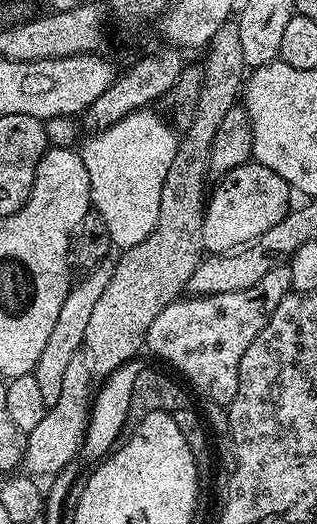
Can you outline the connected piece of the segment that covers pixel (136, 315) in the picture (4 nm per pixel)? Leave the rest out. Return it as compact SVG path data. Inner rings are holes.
M227 22L216 30L204 49L206 61L201 61L202 92L194 101L192 119L185 125L186 133L178 136L176 154L172 157L172 166L168 166L168 174L164 178L164 190L160 190L160 218L156 218L156 226L144 242L125 249L122 257L114 260L112 279L104 289L104 294L96 301L92 310L88 327L84 330L84 355L90 372L95 378L107 378L118 367L135 359L143 351L148 326L156 319L156 314L167 311L174 299L186 292L188 278L192 278L192 270L202 261L204 255L204 214L208 199L208 184L206 188L206 172L211 171L210 155L212 154L212 138L216 138L216 130L220 122L224 122L224 114L239 103L240 93L244 88L244 73L247 71L244 62L244 50L240 46L240 34L237 23Z

